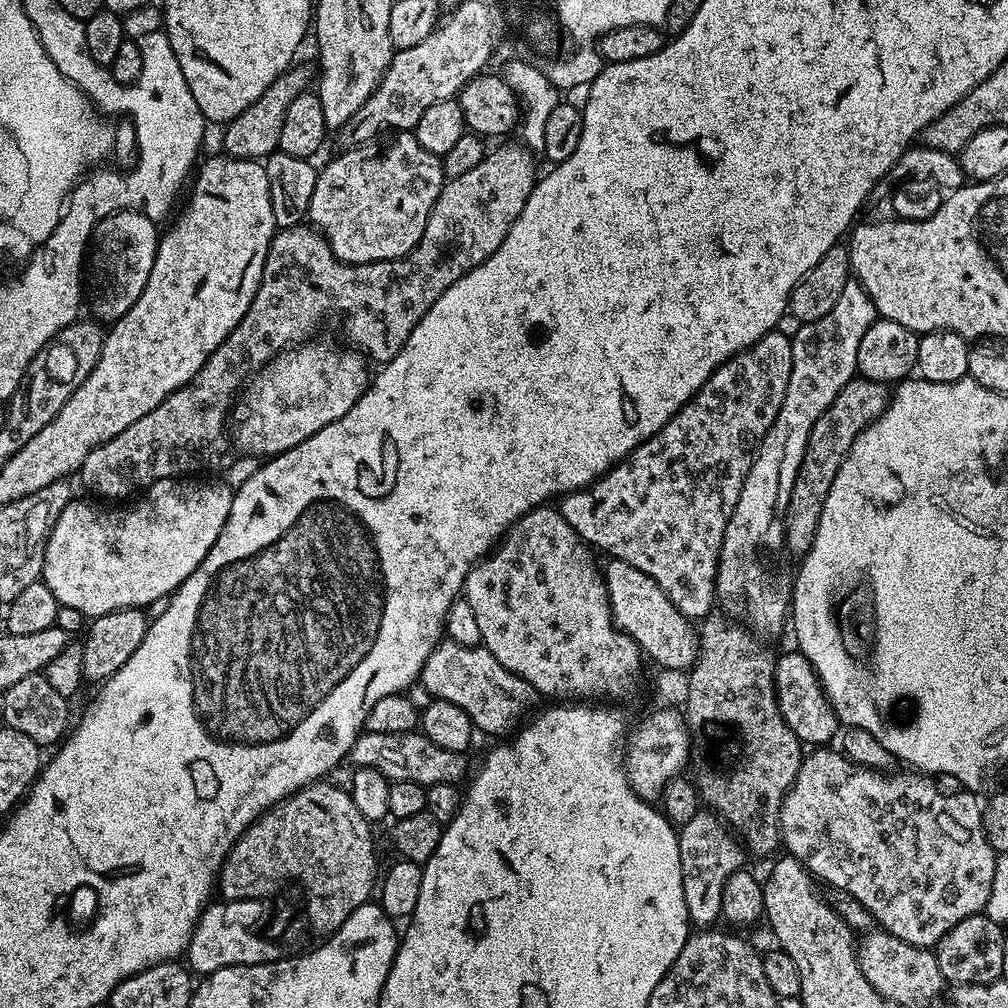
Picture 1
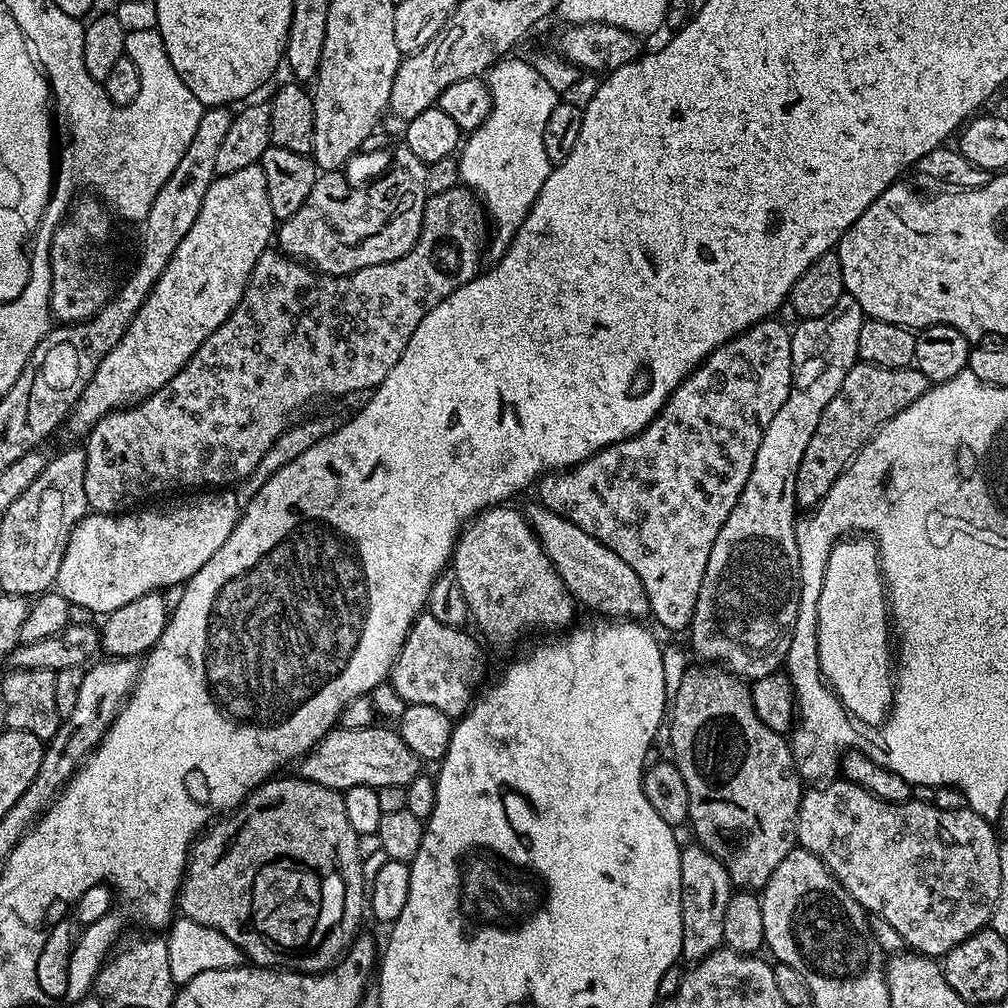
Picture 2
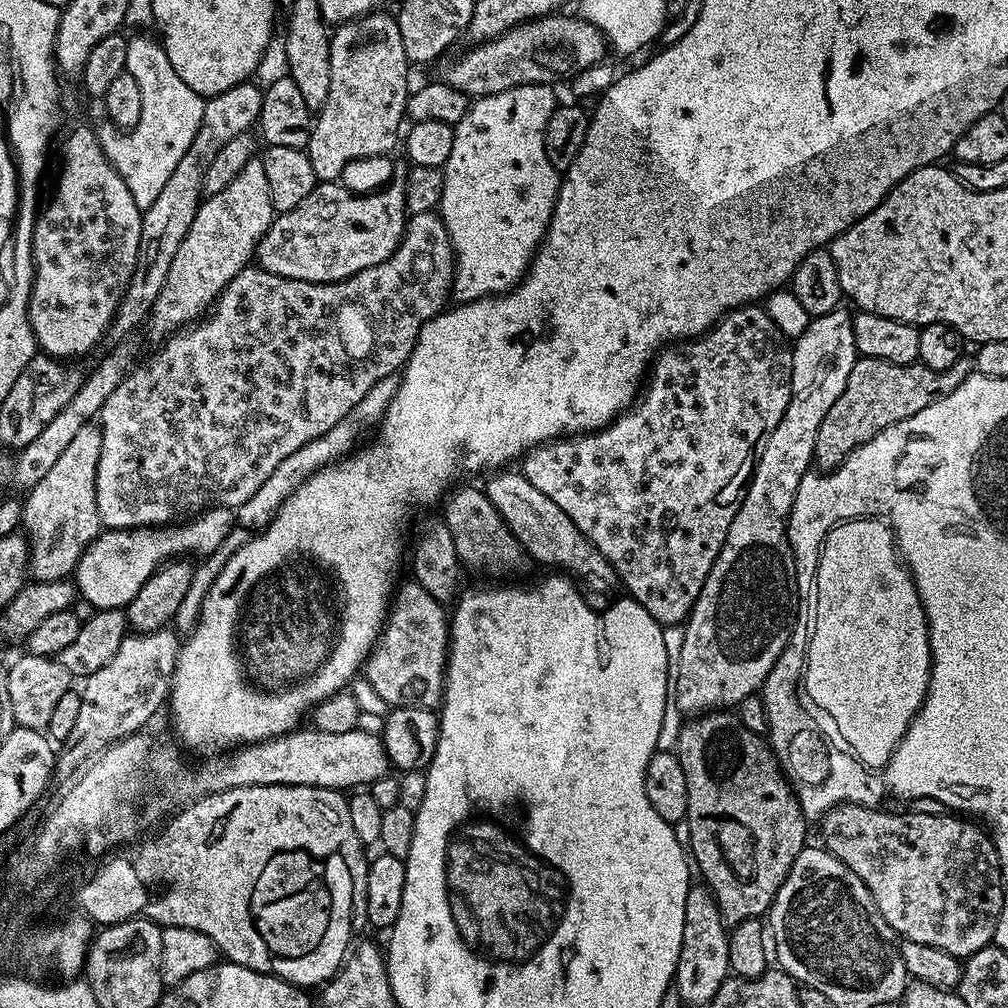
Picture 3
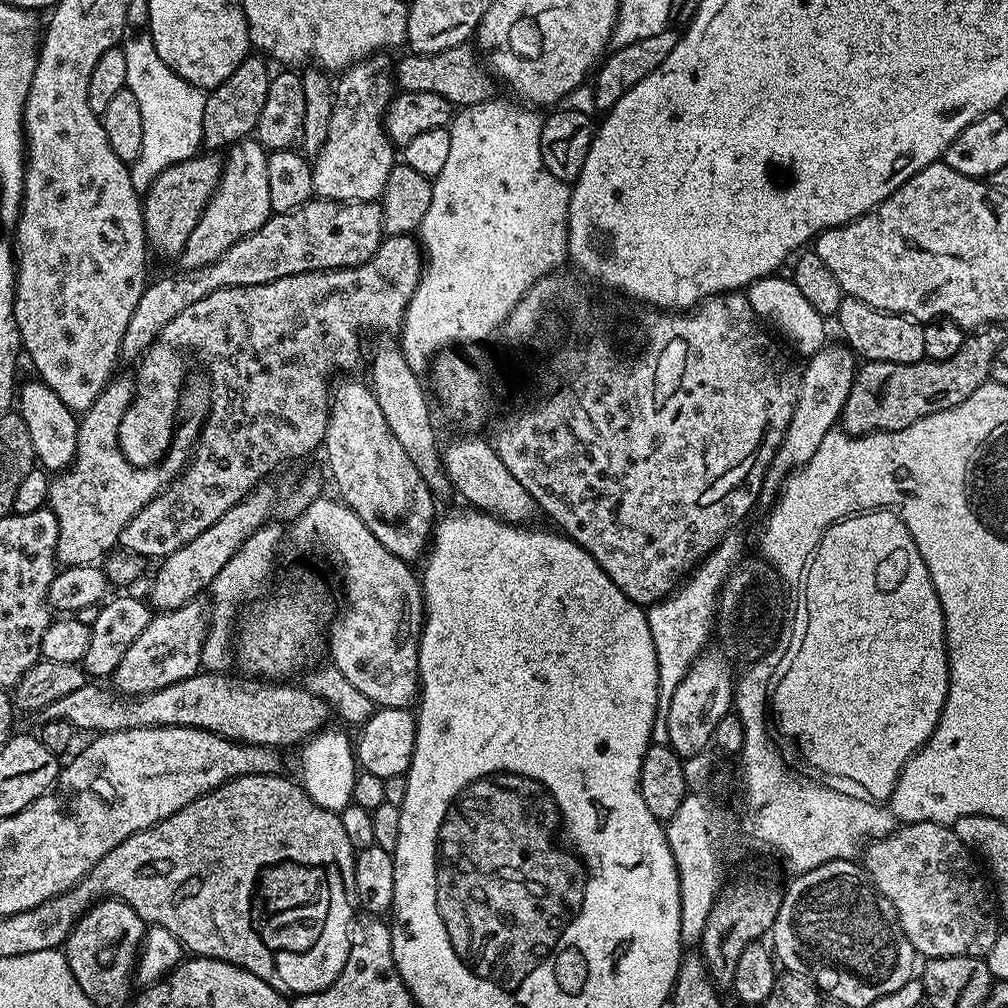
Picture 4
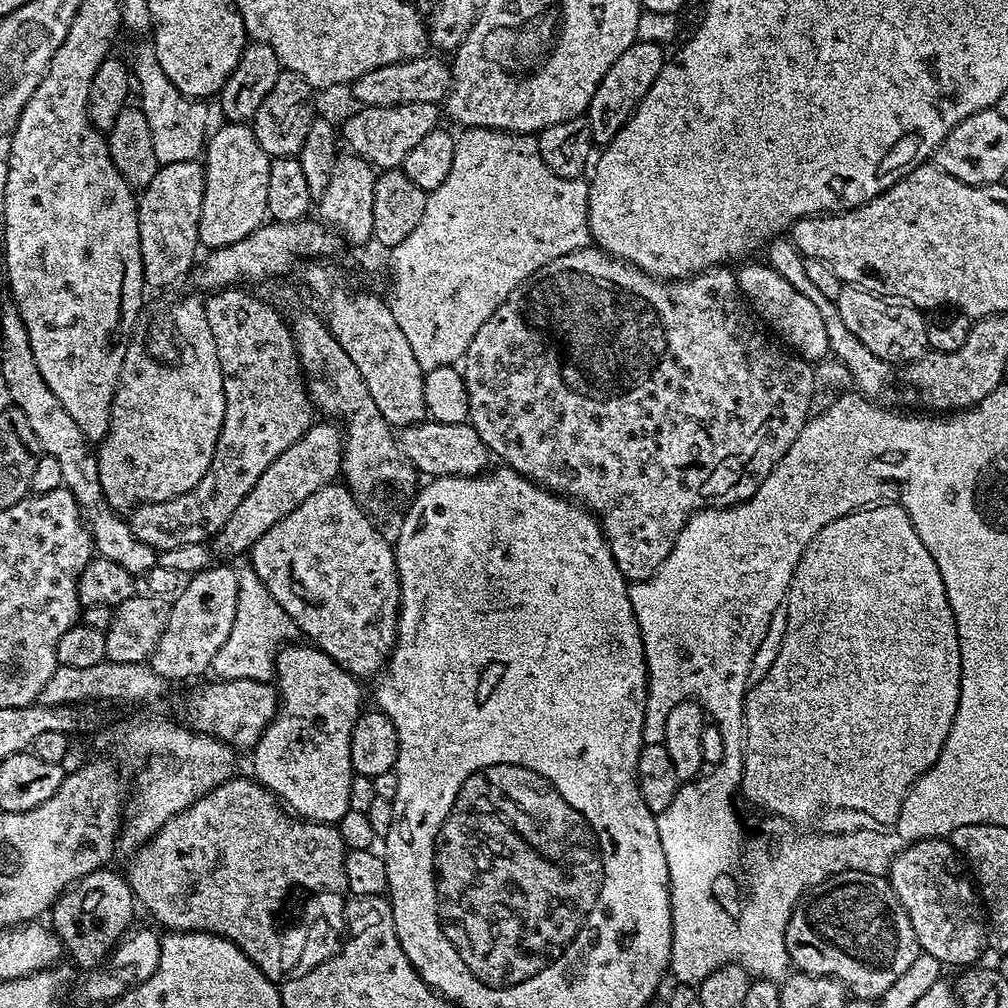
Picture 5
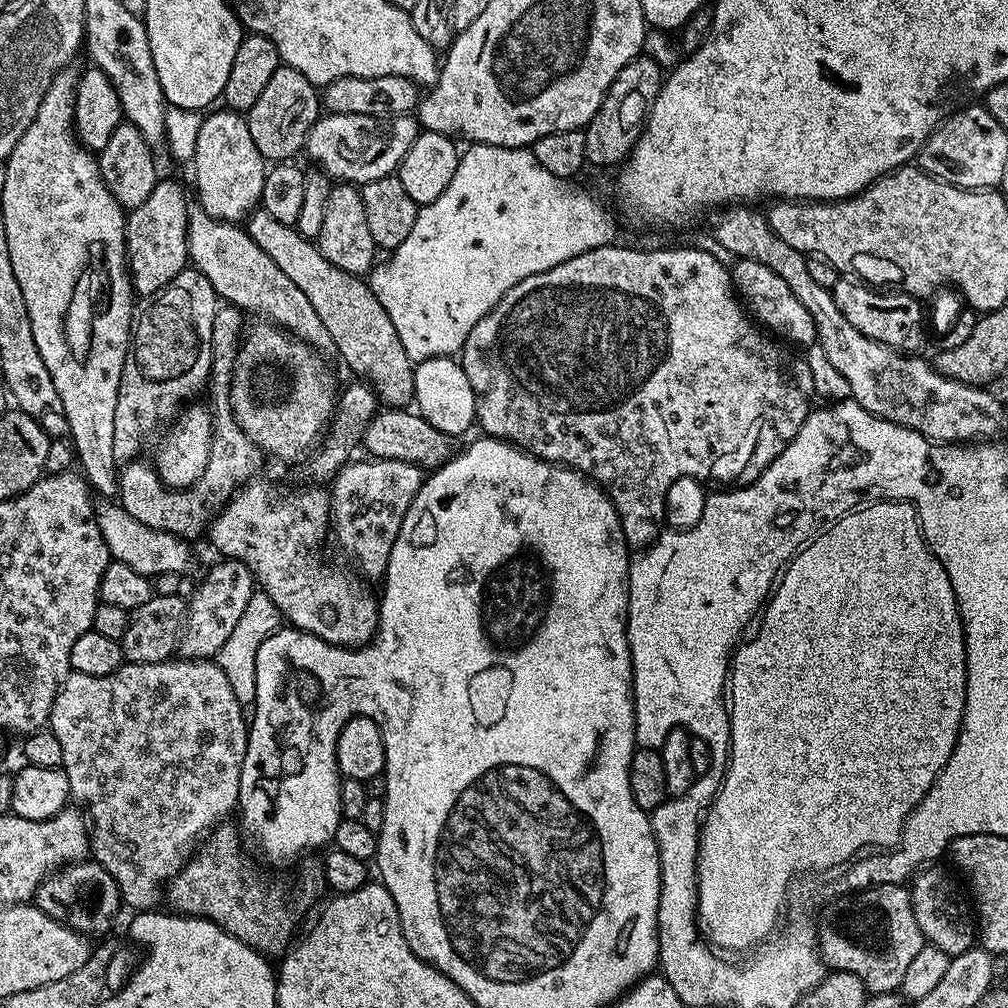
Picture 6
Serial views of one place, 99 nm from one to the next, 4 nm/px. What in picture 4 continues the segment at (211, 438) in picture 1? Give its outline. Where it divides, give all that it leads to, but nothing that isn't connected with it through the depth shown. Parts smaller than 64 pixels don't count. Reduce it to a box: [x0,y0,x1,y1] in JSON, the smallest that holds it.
[118,235,422,550]

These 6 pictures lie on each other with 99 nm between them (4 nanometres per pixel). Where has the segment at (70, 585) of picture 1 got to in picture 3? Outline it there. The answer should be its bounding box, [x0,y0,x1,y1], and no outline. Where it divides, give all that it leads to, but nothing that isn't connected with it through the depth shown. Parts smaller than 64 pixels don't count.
[74,508,234,610]

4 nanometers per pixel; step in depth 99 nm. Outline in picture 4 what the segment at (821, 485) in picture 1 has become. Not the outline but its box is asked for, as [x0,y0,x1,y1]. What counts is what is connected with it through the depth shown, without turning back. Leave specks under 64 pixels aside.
[839,326,1006,436]

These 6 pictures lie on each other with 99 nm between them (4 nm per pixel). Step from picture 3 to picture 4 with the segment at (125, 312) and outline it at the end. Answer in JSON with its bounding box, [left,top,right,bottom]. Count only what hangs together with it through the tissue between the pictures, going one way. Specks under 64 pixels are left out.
[202,54,272,150]

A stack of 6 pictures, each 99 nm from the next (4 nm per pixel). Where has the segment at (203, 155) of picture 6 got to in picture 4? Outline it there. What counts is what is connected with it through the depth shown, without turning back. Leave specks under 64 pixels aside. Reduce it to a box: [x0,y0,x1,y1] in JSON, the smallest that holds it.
[178,138,273,270]

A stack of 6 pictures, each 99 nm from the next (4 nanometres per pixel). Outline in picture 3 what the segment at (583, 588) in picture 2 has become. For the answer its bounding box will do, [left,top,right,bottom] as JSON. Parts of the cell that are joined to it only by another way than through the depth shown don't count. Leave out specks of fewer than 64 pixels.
[486,470,618,593]

